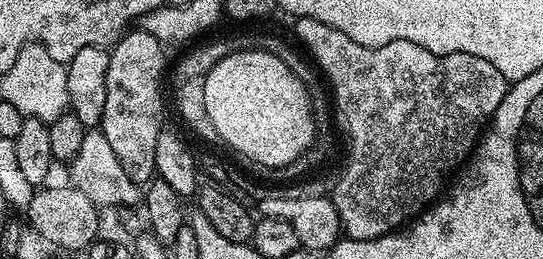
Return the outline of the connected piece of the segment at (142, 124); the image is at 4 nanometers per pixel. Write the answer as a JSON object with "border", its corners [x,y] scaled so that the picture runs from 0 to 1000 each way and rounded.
{"border":[[[258,108],[241,112],[210,166],[199,232],[199,355],[192,382],[192,448],[186,506],[206,556],[206,587],[214,587],[214,618],[221,618],[221,649],[236,676],[236,695],[269,710],[285,683],[284,622],[287,618],[287,525],[302,494],[298,471],[298,282],[306,270],[306,208],[302,166],[287,154],[273,124]]]}

